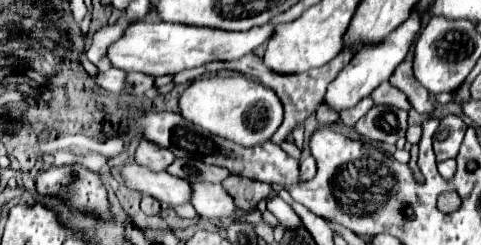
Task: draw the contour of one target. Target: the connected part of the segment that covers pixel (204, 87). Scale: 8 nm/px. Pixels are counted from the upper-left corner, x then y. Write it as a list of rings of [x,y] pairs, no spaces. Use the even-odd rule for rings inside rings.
[[[216,76],[192,82],[178,100],[178,112],[184,120],[242,146],[254,146],[256,142],[270,140],[284,118],[284,110],[276,94],[266,86],[260,86],[260,82],[248,82],[244,76]]]

